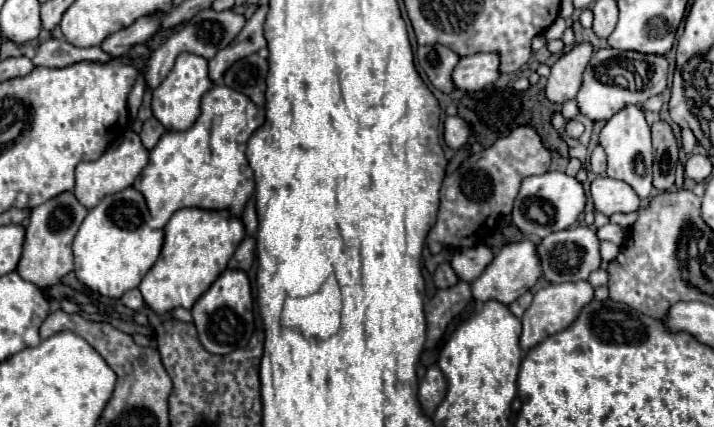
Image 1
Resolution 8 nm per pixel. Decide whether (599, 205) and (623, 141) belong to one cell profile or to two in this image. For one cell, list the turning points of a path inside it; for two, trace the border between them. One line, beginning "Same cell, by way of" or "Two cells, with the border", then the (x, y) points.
Two cells, with the border (607, 174), (612, 179), (627, 183), (637, 193), (637, 198), (640, 198), (643, 202)

